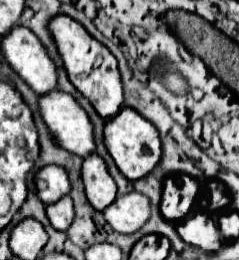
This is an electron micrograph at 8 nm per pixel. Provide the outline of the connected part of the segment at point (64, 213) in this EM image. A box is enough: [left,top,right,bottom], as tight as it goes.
[46,195,74,231]

